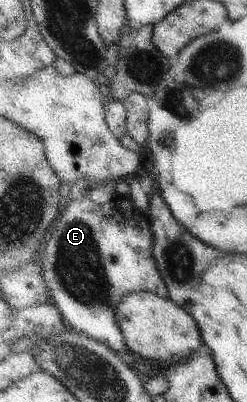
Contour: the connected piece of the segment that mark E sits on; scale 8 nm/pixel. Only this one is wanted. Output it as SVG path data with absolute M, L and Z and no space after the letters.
M89 193L85 194L84 199L70 201L65 205L64 212L61 214L59 219L56 221L55 225L52 227L52 232L46 242L45 248L43 248L43 253L41 260L44 262L42 264L43 273L46 277L46 281L50 283L51 295L54 298L54 303L62 310L66 321L68 321L69 326L78 332L86 332L89 336L94 339L99 339L102 343L108 344L115 352L126 353L130 346L126 343L126 337L124 337L124 329L120 325L120 319L118 319L118 307L124 303L126 295L135 293L136 291L150 291L158 293L164 297L171 297L170 288L168 283L164 279L164 274L160 271L160 266L156 255L154 255L154 231L152 231L152 222L150 214L140 210L136 207L136 203L132 200L132 197L123 197L119 195L114 201L106 203L102 207L98 206L98 203L90 196Z

